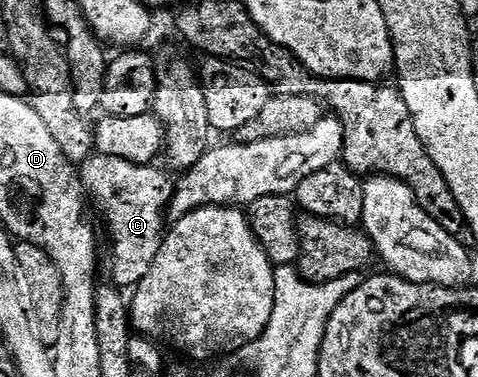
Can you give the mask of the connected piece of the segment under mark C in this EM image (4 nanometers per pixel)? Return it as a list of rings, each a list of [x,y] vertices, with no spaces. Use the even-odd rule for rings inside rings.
[[[108,155],[109,157],[93,157],[90,159],[86,165],[83,165],[83,178],[84,183],[87,186],[88,192],[91,194],[92,200],[93,197],[98,201],[101,205],[106,205],[107,208],[113,212],[113,241],[117,244],[117,266],[114,267],[113,273],[117,276],[116,284],[118,286],[121,285],[137,285],[141,281],[145,280],[148,276],[148,279],[152,276],[154,272],[155,265],[153,267],[153,262],[156,261],[160,251],[161,251],[161,239],[163,237],[163,217],[165,215],[165,211],[171,201],[174,200],[175,197],[175,181],[172,179],[161,169],[157,168],[157,165],[139,165],[135,163],[131,163],[129,160],[123,160],[122,157],[118,157],[116,155]]]

